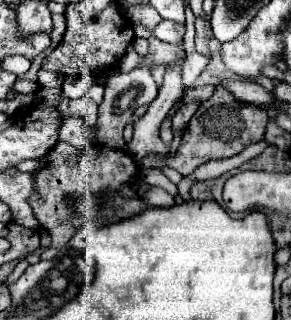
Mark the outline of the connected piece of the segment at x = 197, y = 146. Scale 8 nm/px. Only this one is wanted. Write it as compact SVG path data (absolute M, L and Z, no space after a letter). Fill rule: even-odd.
M216 86L216 92L210 100L206 100L204 104L200 104L200 108L196 110L196 114L192 116L176 156L168 158L166 164L174 170L178 170L182 176L192 174L200 164L208 162L208 160L218 160L218 158L230 158L240 154L248 144L260 142L266 130L266 122L268 116L264 110L258 110L256 106L244 104L240 100L236 100L224 86Z

